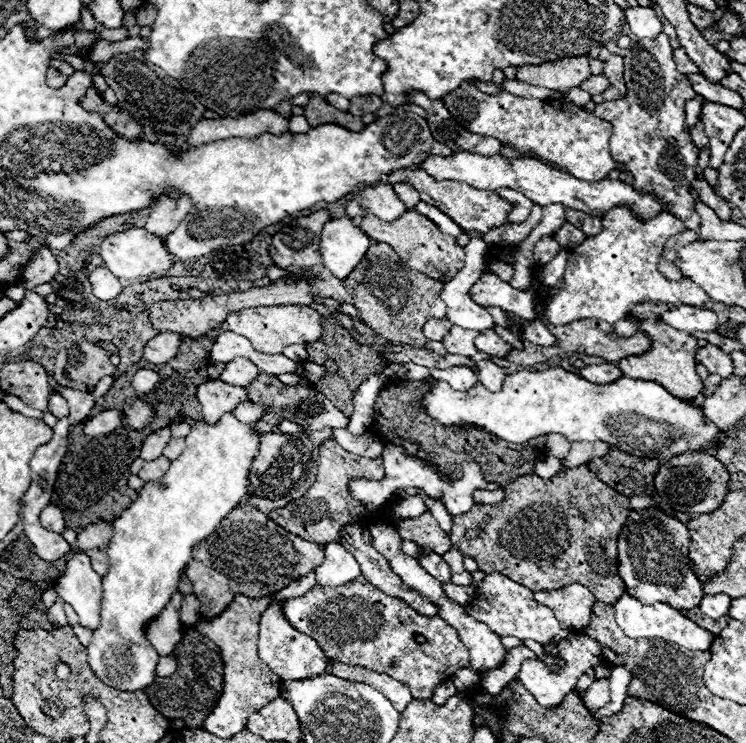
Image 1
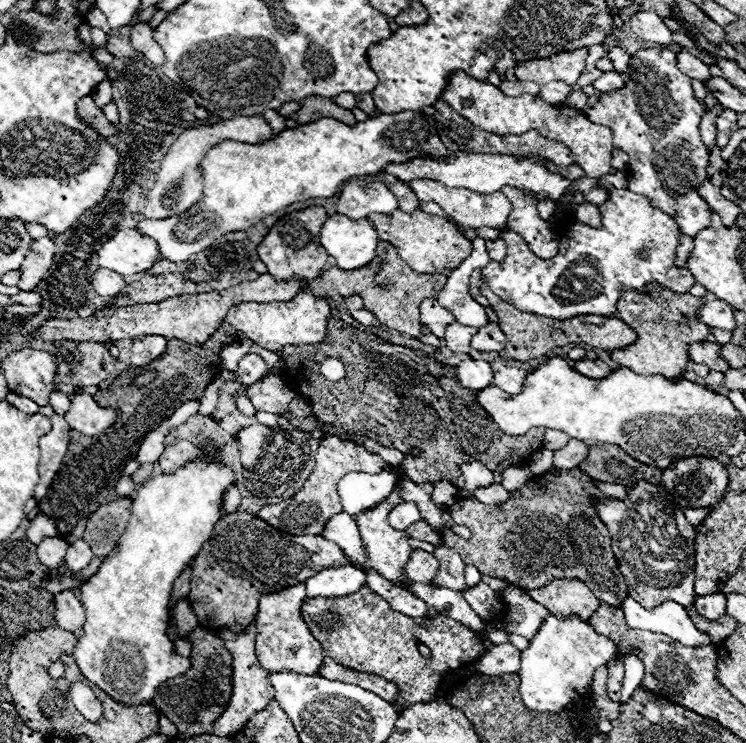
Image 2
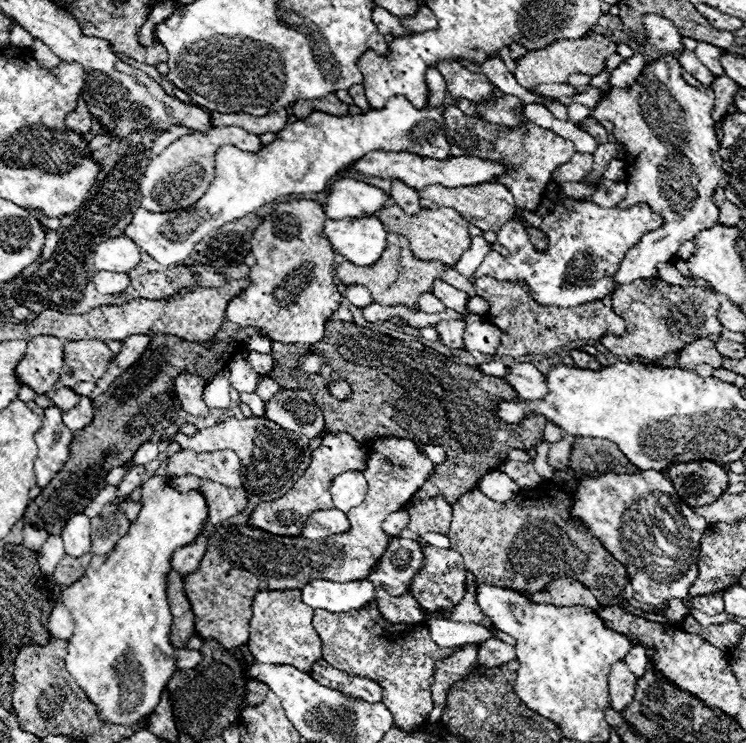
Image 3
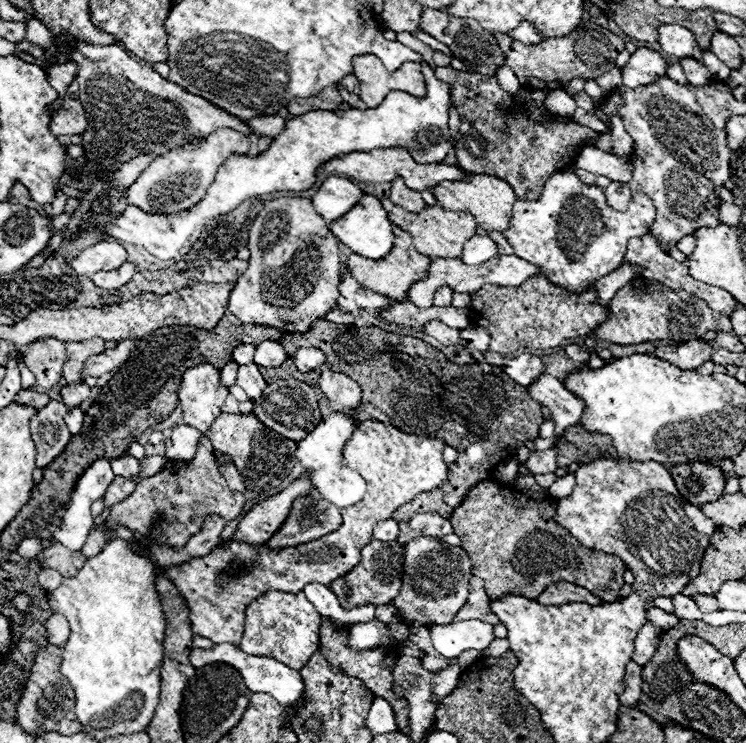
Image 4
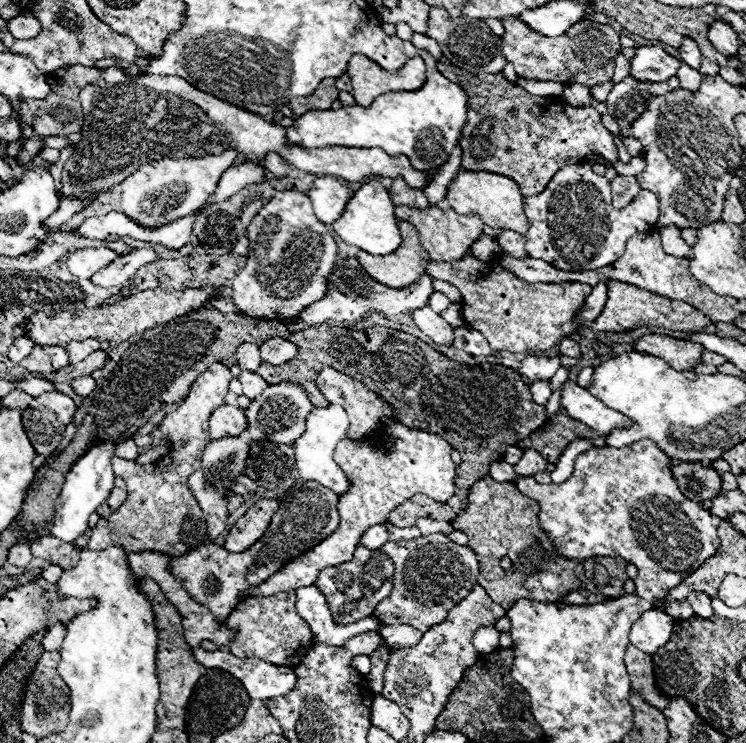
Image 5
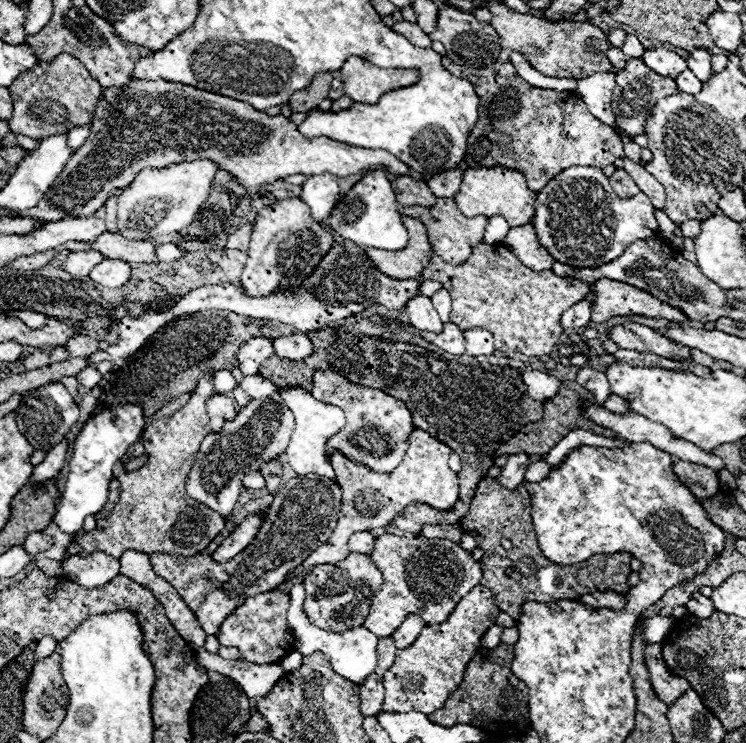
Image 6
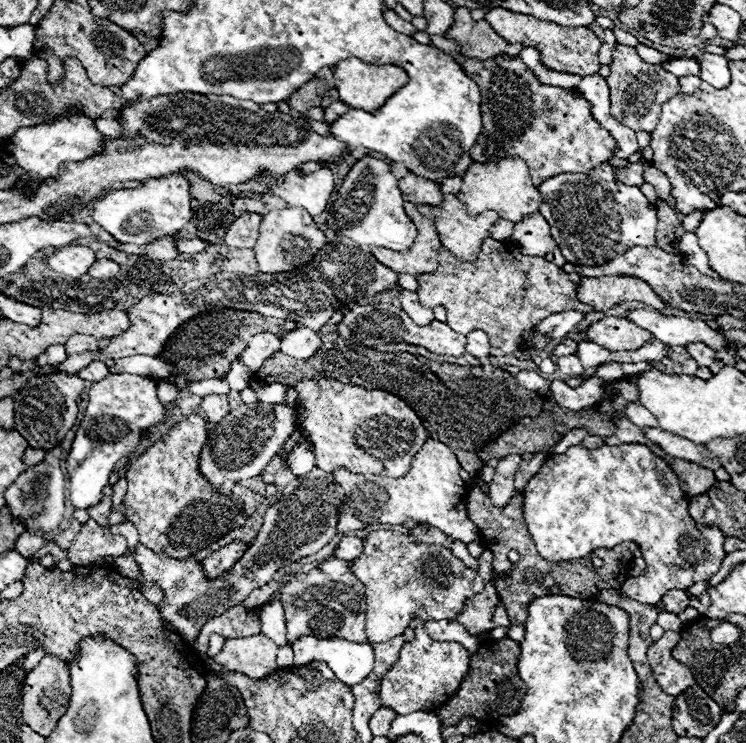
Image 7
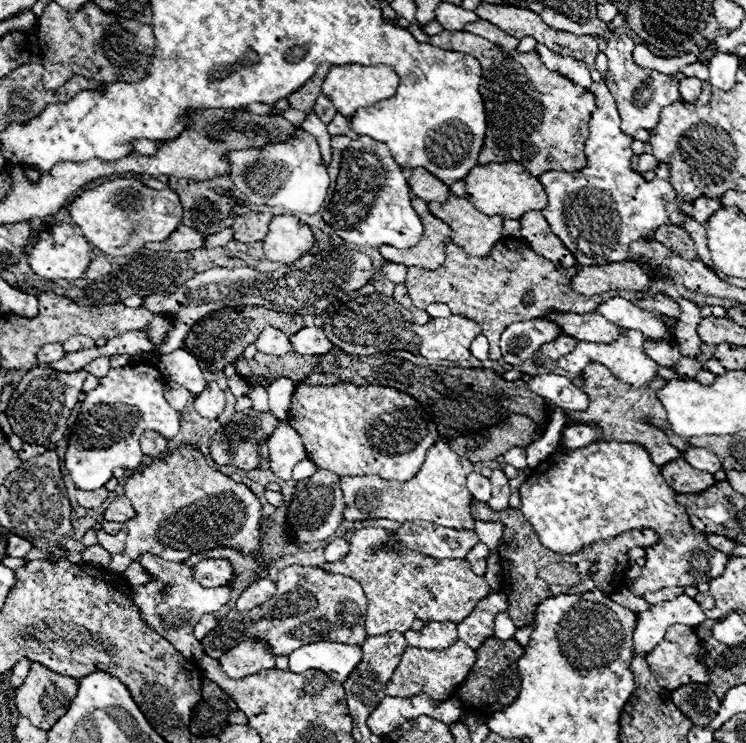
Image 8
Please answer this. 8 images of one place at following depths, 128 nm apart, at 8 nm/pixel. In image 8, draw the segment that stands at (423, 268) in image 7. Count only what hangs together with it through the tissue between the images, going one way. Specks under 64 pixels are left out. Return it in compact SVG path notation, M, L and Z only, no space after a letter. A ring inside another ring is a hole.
M412 198L412 206L416 208L416 214L420 216L424 224L424 236L420 238L420 244L416 248L408 250L396 250L393 246L382 245L378 247L378 252L382 254L384 260L394 262L394 264L404 264L404 266L418 266L424 270L436 270L444 264L444 250L452 242L450 240L450 228L436 216L428 212L428 202L420 198Z

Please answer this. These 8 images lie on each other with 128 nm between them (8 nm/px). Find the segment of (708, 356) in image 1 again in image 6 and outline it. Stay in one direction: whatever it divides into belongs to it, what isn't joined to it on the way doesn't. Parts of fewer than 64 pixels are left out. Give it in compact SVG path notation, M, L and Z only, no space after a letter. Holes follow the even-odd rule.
M624 324L624 326L614 326L610 330L610 340L618 344L618 348L624 350L636 350L636 352L648 352L656 354L662 358L674 358L674 360L690 360L690 350L668 340L660 332L642 326L642 324Z

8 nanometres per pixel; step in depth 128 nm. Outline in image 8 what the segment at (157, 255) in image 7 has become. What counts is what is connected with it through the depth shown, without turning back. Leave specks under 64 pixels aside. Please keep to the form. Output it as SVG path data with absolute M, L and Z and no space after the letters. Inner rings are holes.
M180 224L180 228L176 228L176 232L172 232L172 236L162 242L162 250L166 250L166 252L190 252L190 250L202 248L204 238L206 238L204 234L198 234L192 228Z

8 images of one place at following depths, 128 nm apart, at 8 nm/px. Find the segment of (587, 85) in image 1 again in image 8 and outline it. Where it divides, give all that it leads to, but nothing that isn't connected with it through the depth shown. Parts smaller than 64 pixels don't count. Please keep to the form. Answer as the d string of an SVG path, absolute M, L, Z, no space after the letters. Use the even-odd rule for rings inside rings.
M698 62L696 64L688 64L688 66L680 68L680 74L706 82L708 80L708 66L706 64L698 64Z

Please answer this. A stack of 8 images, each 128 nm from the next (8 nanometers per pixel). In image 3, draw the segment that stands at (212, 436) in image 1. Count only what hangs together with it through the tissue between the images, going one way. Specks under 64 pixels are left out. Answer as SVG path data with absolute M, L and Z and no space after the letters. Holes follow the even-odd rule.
M154 476L154 478L150 478L150 480L146 480L146 482L142 484L142 498L140 498L140 504L142 504L142 508L140 508L140 512L138 512L136 522L130 524L128 534L118 540L118 544L114 546L114 550L112 550L110 554L106 554L106 560L104 560L104 556L94 556L92 562L90 562L90 566L88 566L88 570L84 572L84 576L82 576L76 584L64 588L64 592L62 592L62 600L64 600L66 608L72 612L74 620L76 620L74 636L68 640L66 670L72 672L74 680L78 682L78 686L86 692L86 696L90 698L90 702L94 702L94 704L98 706L98 712L102 714L102 720L108 722L108 724L134 724L136 720L140 720L140 718L144 718L144 716L150 716L150 714L154 712L154 708L158 706L158 702L160 702L160 694L162 694L166 682L168 682L178 670L180 670L180 672L182 672L182 670L190 670L190 668L194 668L194 666L202 660L202 654L200 654L200 652L174 648L174 646L170 644L170 618L172 618L172 616L170 616L168 598L166 598L166 578L168 578L168 572L172 570L172 566L170 566L172 554L174 554L178 548L184 548L184 546L188 546L188 544L192 544L192 542L200 536L200 532L202 532L204 522L206 522L206 518L208 518L208 504L206 504L206 498L204 498L204 494L202 494L200 490L192 490L192 492L182 494L182 492L178 492L176 488L170 486L170 480L168 480L166 476Z

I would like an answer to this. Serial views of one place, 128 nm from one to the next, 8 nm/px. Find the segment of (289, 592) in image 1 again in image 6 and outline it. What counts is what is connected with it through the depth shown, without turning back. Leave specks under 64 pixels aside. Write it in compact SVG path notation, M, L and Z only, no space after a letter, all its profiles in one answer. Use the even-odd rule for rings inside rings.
M270 590L248 598L242 606L238 606L220 626L220 644L236 646L240 650L240 658L254 664L272 664L290 654L294 648L294 634L286 620L286 612L290 606L288 592Z

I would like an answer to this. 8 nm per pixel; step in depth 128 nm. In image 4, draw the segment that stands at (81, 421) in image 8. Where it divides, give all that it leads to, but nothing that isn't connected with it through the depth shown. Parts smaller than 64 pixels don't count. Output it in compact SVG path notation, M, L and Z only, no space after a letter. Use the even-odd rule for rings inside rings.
M96 460L78 480L72 500L62 518L60 530L54 532L54 540L64 544L72 552L80 552L86 536L94 524L90 506L94 500L102 498L114 480L114 472L108 460Z

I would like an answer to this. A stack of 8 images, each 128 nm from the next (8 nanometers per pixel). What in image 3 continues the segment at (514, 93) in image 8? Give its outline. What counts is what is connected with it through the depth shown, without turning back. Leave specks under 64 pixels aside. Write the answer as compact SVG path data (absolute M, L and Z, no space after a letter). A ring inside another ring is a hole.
M444 106L442 116L444 116L446 136L450 144L450 156L476 156L484 160L498 160L498 162L502 160L504 164L512 164L516 172L502 176L498 182L512 192L516 200L516 208L522 208L528 212L536 212L536 208L540 206L546 194L546 186L552 180L552 172L558 166L570 162L570 158L576 154L574 144L570 140L564 140L562 136L550 130L544 130L532 122L528 122L522 128L510 130L498 124L488 124L474 116L466 116L456 106Z

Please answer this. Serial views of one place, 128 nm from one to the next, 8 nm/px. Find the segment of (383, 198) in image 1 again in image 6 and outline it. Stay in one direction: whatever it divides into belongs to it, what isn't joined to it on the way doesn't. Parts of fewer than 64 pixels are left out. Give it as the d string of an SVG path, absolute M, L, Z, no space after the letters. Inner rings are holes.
M320 174L310 176L302 184L300 198L310 206L310 212L316 222L328 220L336 202L340 200L340 188L332 174Z

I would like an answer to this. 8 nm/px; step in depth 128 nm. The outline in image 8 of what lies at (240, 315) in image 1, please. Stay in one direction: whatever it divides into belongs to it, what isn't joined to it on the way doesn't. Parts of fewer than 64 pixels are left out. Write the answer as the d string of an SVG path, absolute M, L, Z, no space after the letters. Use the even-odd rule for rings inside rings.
M280 214L274 216L268 226L268 234L264 238L264 256L270 262L294 264L314 246L314 242L316 238L308 224L296 216Z

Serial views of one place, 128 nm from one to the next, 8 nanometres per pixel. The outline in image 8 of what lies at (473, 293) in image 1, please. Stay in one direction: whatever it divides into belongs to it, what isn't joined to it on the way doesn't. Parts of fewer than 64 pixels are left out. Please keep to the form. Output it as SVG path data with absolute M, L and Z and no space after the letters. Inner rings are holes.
M592 82L592 88L588 92L594 94L596 98L596 110L592 112L590 120L590 140L586 140L586 158L588 166L580 172L544 172L538 180L544 186L544 192L548 196L548 206L542 210L544 218L548 220L552 234L556 234L562 244L572 252L576 262L580 266L602 266L602 264L612 264L612 262L622 262L628 256L628 248L634 240L654 240L654 232L662 224L676 224L680 226L682 216L692 212L692 204L684 202L678 198L670 182L666 184L650 184L646 182L640 174L632 174L630 165L633 156L630 144L633 138L628 138L628 134L622 132L620 128L620 118L616 112L616 102L606 86L606 82Z

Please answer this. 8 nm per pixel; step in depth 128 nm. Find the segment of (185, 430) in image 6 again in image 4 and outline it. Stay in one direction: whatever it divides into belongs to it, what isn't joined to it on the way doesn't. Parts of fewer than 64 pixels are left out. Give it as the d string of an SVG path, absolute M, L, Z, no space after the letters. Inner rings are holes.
M200 364L184 372L178 388L178 400L188 426L206 432L220 416L228 390L220 386L220 370L212 364ZM202 438L200 448L192 460L188 460L188 462L168 460L156 476L144 478L126 500L122 500L120 504L116 504L110 510L106 526L112 528L116 524L122 524L122 526L130 528L134 534L140 534L146 538L148 538L148 534L150 536L154 534L160 544L166 544L172 548L182 548L186 544L186 540L202 528L206 516L220 514L224 520L238 518L244 508L246 498L242 492L228 488L226 480L216 470L214 458L216 458L216 454L214 454L210 440ZM122 456L122 458L118 458L118 460L112 460L110 464L112 464L112 470L114 470L116 474L126 476L126 478L136 476L138 470L140 470L140 468L138 468L138 460L136 460L136 464L134 464L134 458L132 458L132 456ZM158 510L164 510L166 522L162 522L160 528L152 530L150 528L152 518Z

